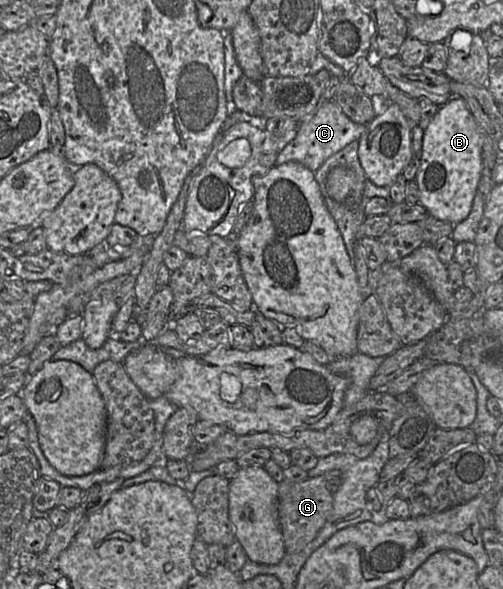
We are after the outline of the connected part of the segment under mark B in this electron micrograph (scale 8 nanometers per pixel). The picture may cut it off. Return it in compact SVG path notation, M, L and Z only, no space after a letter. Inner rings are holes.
M461 96L440 106L424 130L420 166L415 178L419 204L429 215L453 225L466 219L472 209L482 176L481 128Z

